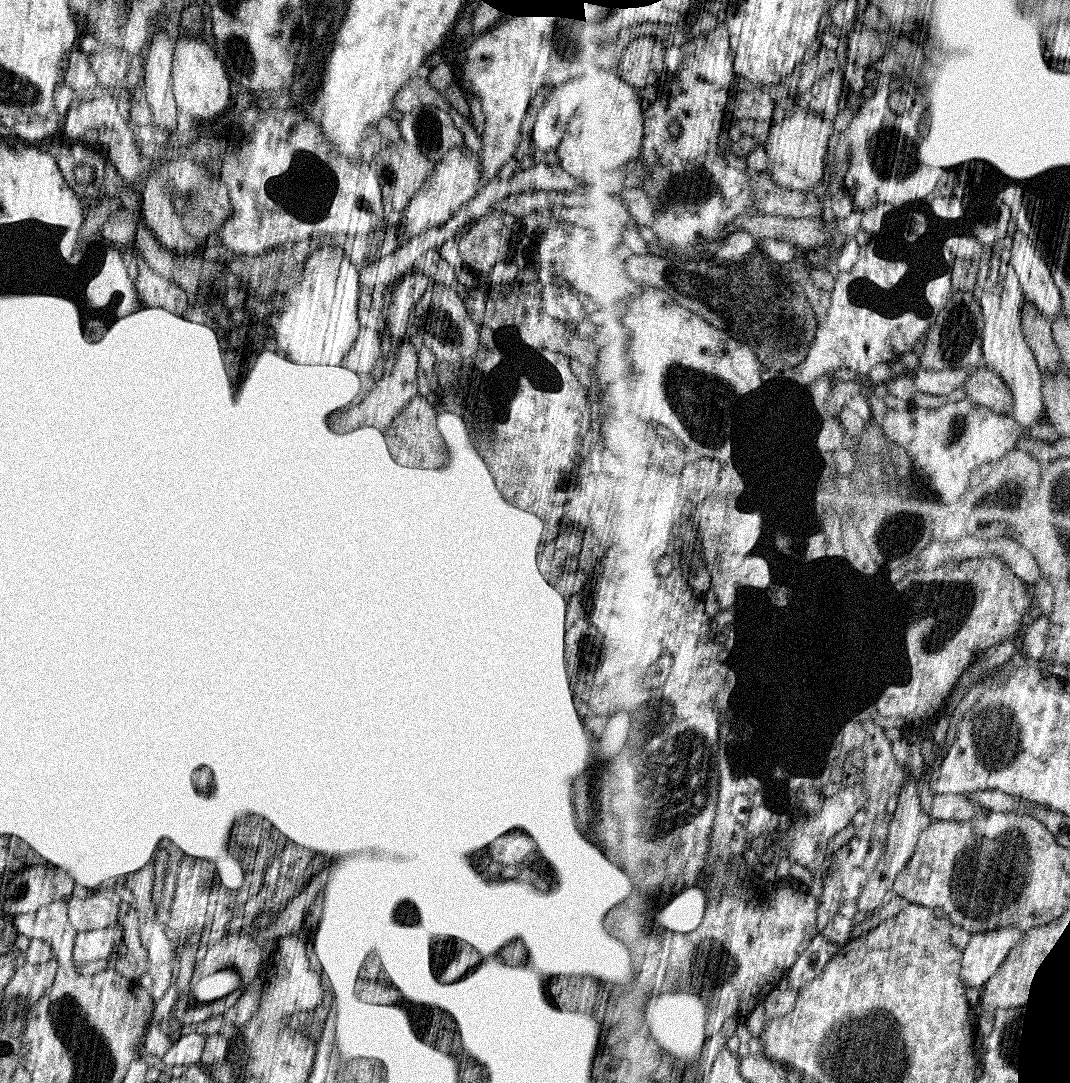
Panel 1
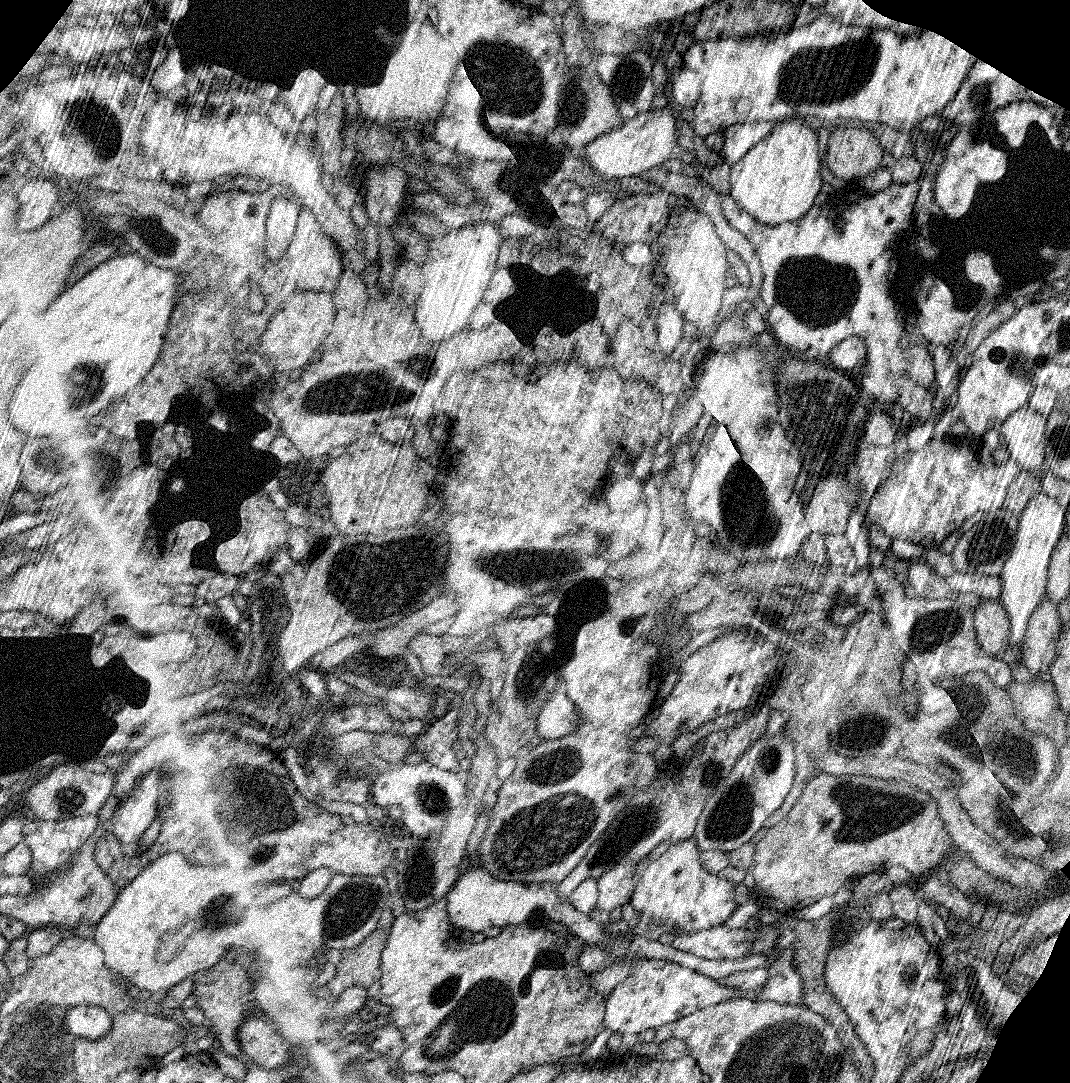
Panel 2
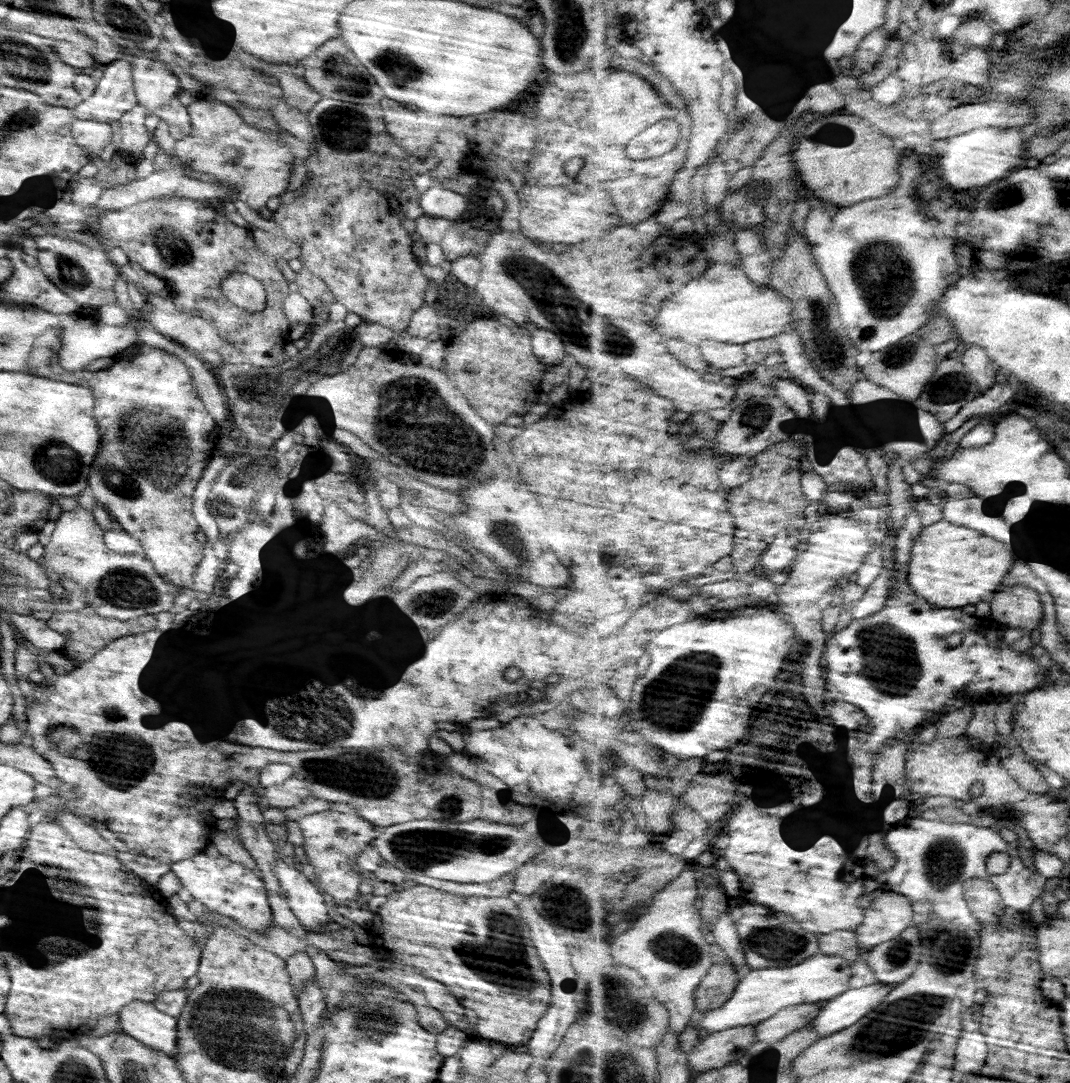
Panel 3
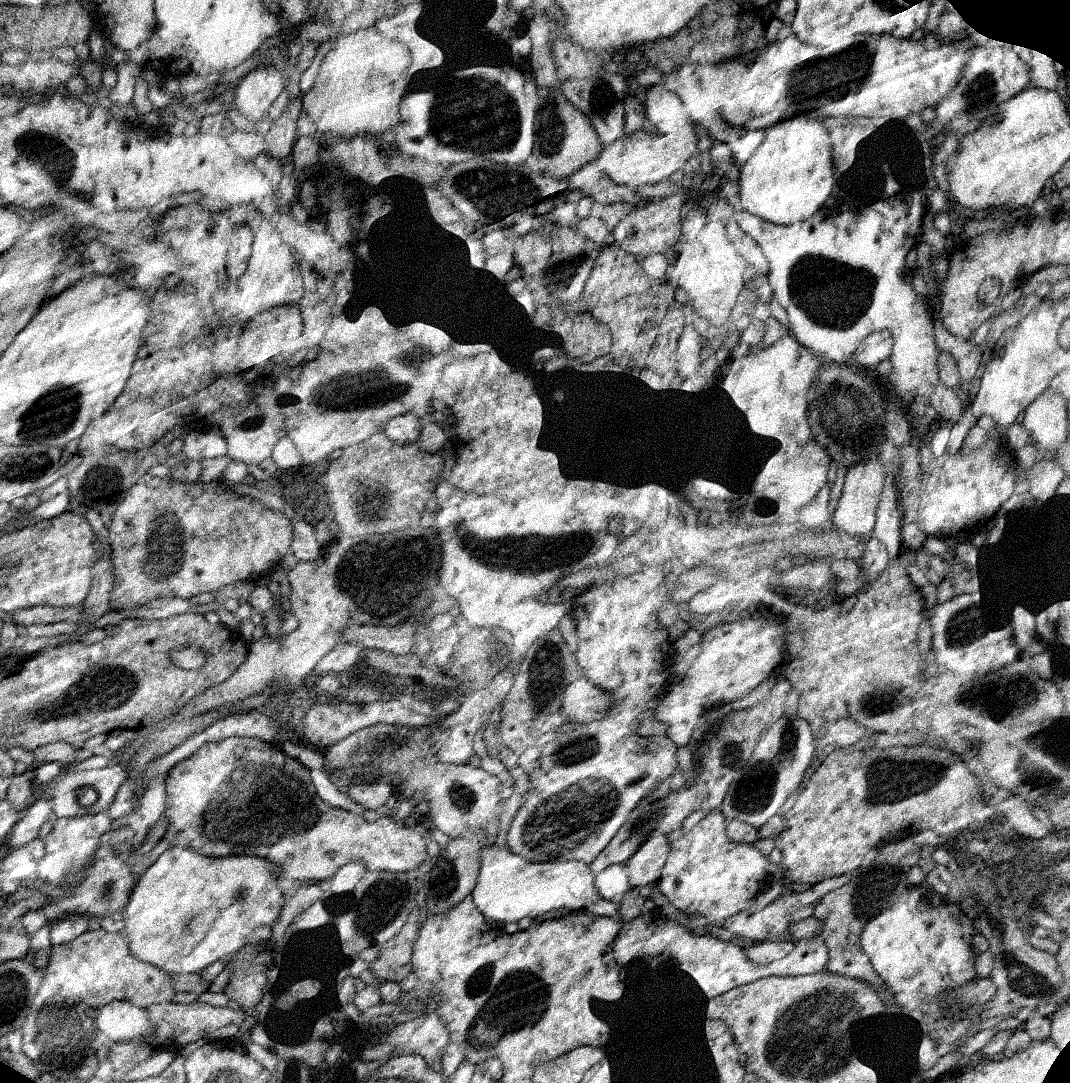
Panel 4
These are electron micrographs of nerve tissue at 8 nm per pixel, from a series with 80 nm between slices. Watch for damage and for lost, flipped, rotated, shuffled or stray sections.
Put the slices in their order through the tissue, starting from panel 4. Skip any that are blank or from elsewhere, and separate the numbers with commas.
4, 2, 3, 1

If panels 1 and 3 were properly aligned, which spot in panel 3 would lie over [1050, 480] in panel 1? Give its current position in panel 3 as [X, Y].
[636, 1050]

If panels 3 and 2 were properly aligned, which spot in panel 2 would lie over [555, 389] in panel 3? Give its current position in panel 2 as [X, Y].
[428, 444]

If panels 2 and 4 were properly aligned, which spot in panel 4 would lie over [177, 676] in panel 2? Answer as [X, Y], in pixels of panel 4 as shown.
[195, 683]

